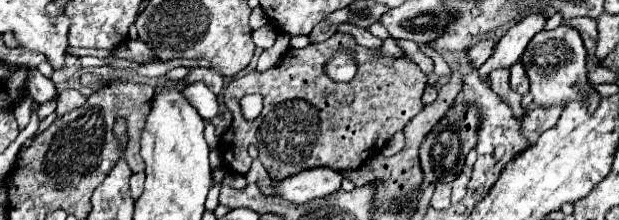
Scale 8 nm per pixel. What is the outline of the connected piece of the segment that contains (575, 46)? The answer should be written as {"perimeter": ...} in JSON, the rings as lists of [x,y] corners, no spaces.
{"perimeter":[[[559,26],[555,30],[541,30],[533,36],[533,40],[527,44],[523,56],[521,56],[523,68],[531,80],[531,94],[533,100],[541,108],[561,106],[565,108],[573,100],[585,100],[587,108],[593,112],[597,110],[601,102],[601,94],[595,90],[595,86],[587,78],[587,50],[583,46],[581,34],[573,26]]]}

